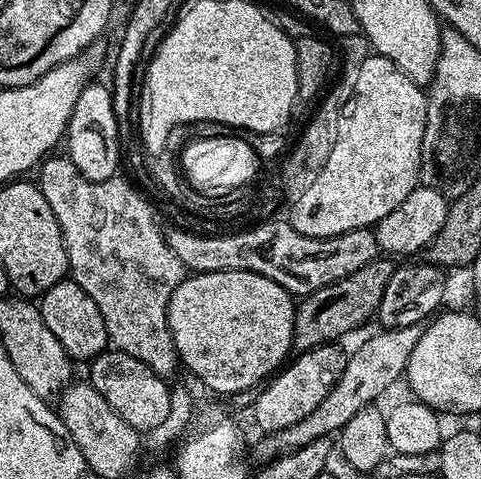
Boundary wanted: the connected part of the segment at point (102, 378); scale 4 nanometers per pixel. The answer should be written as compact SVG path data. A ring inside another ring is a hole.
M105 349L91 360L92 367L86 375L87 382L92 384L102 397L130 425L135 431L141 433L150 432L156 425L165 420L168 411L169 384L165 376L155 375L138 357L130 357L130 353L122 353L115 349Z

